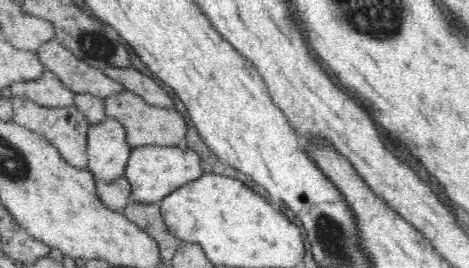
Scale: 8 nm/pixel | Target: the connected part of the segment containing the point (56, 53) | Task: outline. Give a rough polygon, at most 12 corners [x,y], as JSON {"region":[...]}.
{"region":[[55,39],[35,53],[75,93],[104,98],[125,90]]}

